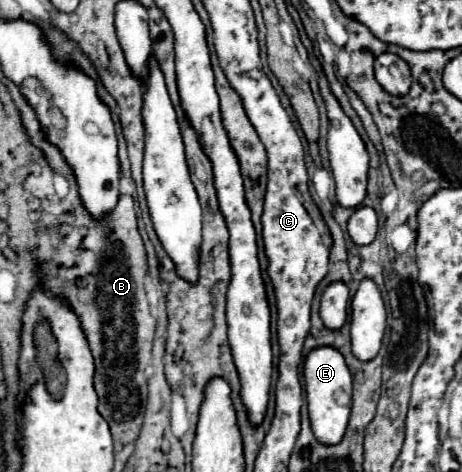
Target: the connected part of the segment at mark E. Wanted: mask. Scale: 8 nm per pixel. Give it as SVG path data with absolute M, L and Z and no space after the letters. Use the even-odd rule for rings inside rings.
M315 347L305 357L303 377L305 377L305 391L307 391L307 405L309 405L309 419L311 419L313 435L325 445L339 443L347 429L347 421L351 413L351 381L353 381L343 355L335 351L335 347ZM337 393L347 393L349 403L347 405L339 403L335 399Z

